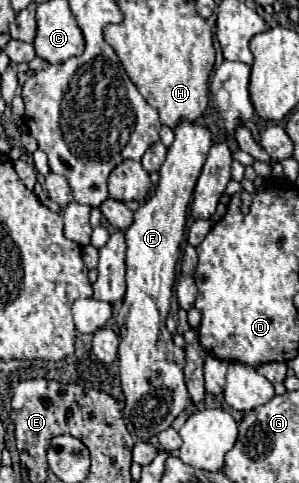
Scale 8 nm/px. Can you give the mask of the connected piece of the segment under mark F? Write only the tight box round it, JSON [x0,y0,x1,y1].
[118,119,214,441]

